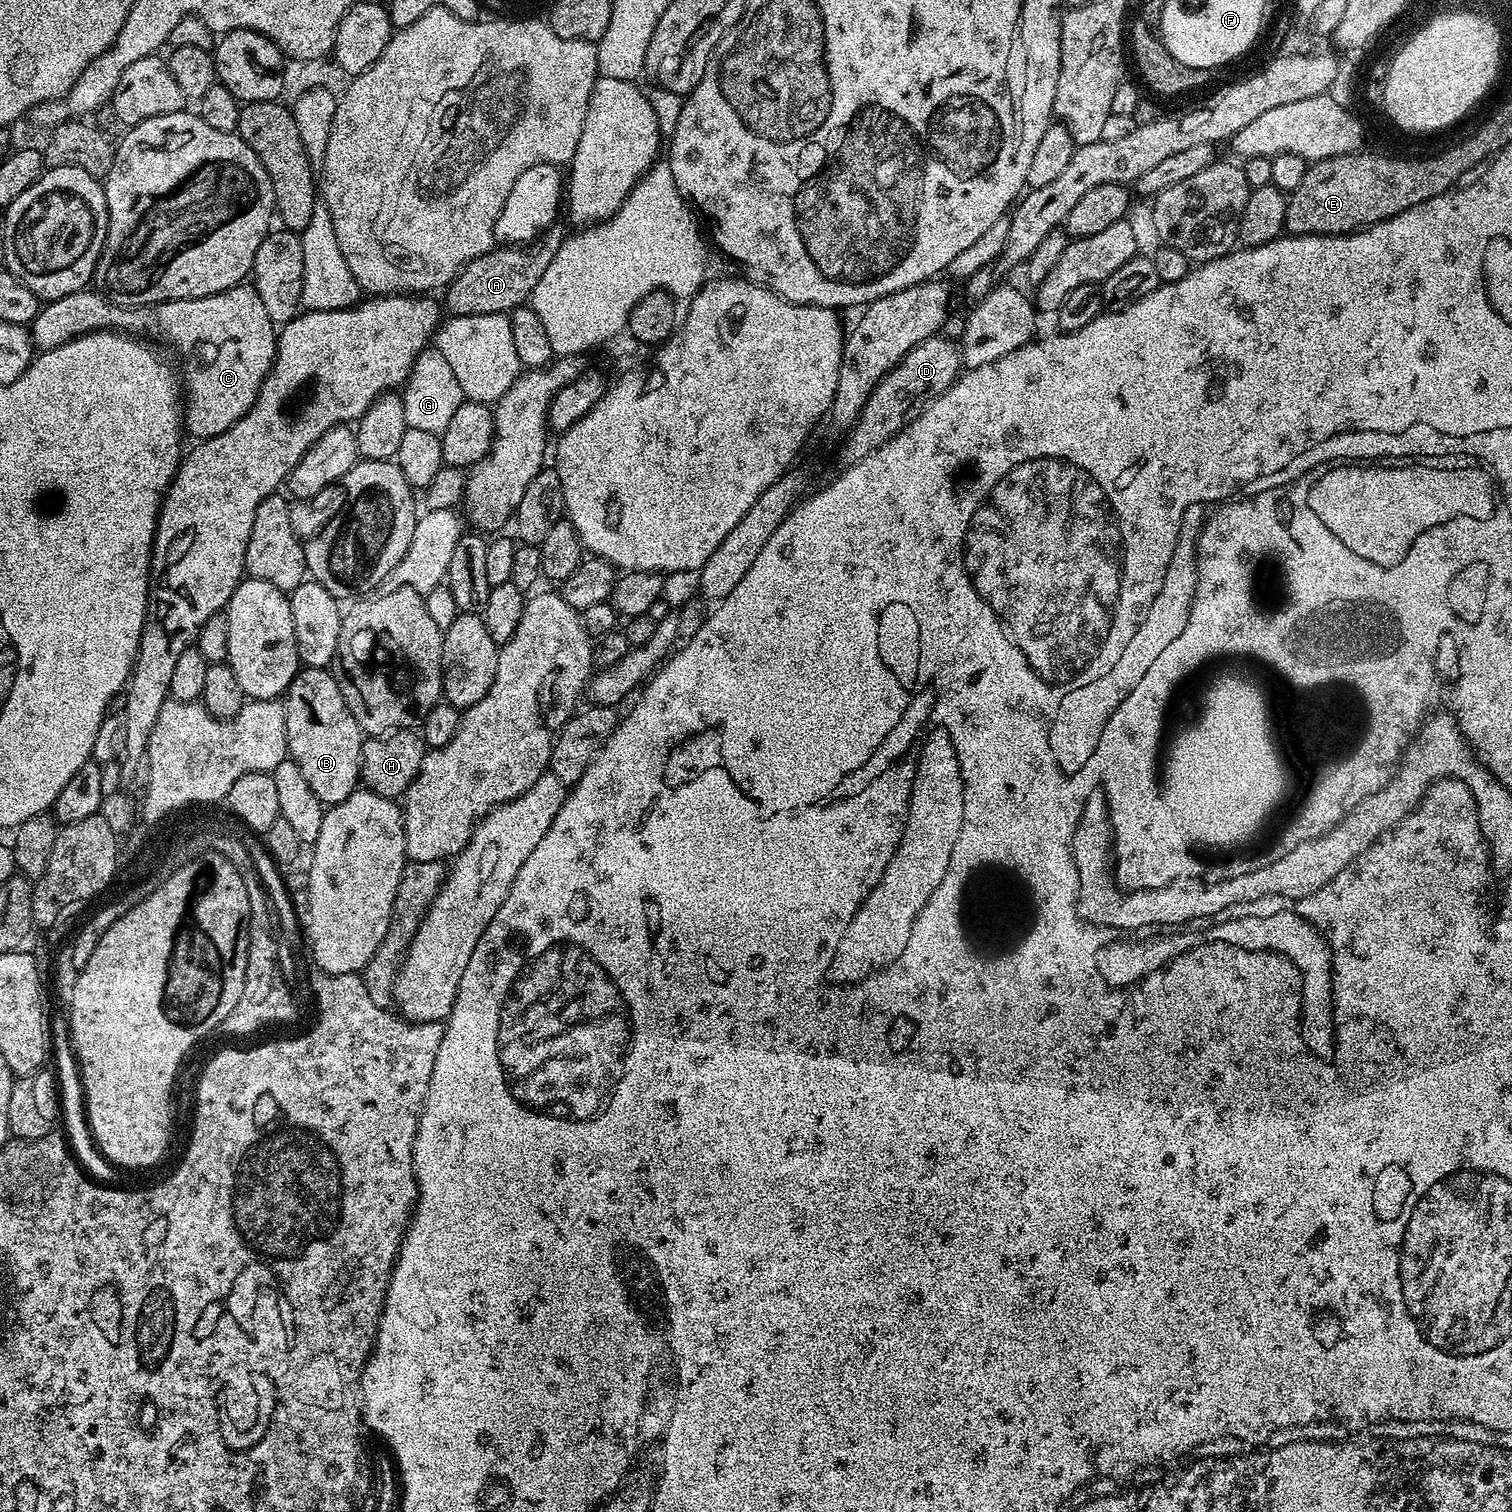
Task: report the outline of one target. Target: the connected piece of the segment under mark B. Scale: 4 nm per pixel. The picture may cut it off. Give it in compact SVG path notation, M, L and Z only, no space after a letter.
M301 667L296 677L290 682L284 700L284 709L286 710L288 754L298 766L298 770L302 770L310 790L314 790L314 794L318 794L318 798L326 806L350 798L350 794L357 791L361 783L360 755L366 736L360 731L354 714L350 714L346 706L346 698L342 698L342 690L338 686L335 675L328 668Z

